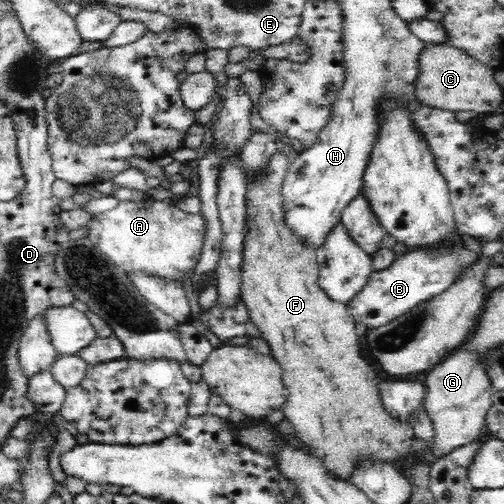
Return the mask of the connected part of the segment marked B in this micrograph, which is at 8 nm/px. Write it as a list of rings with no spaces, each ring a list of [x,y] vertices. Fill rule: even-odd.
[[[445,241],[445,244],[438,249],[410,249],[406,254],[397,256],[396,260],[391,264],[390,268],[382,271],[374,271],[370,274],[370,280],[361,292],[358,292],[353,299],[347,302],[348,312],[353,316],[354,322],[362,322],[369,329],[378,328],[383,324],[392,322],[398,316],[406,314],[418,304],[424,303],[434,296],[438,296],[441,292],[446,291],[480,256],[468,250],[462,245],[454,245],[452,241]]]

